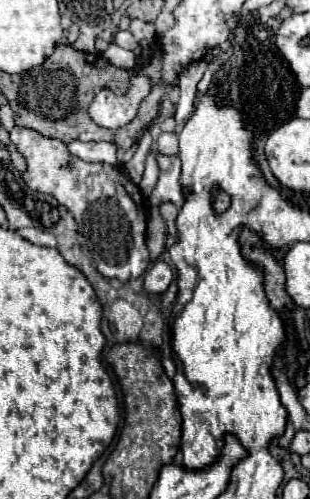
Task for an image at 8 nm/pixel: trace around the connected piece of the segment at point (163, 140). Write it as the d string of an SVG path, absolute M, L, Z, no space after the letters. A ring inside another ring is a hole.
M162 133L158 137L158 153L160 155L178 155L178 135L176 133Z

